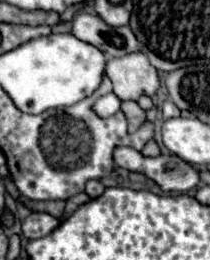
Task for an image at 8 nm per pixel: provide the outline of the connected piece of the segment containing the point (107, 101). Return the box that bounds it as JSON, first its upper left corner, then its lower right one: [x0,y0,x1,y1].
[93,93,121,117]

